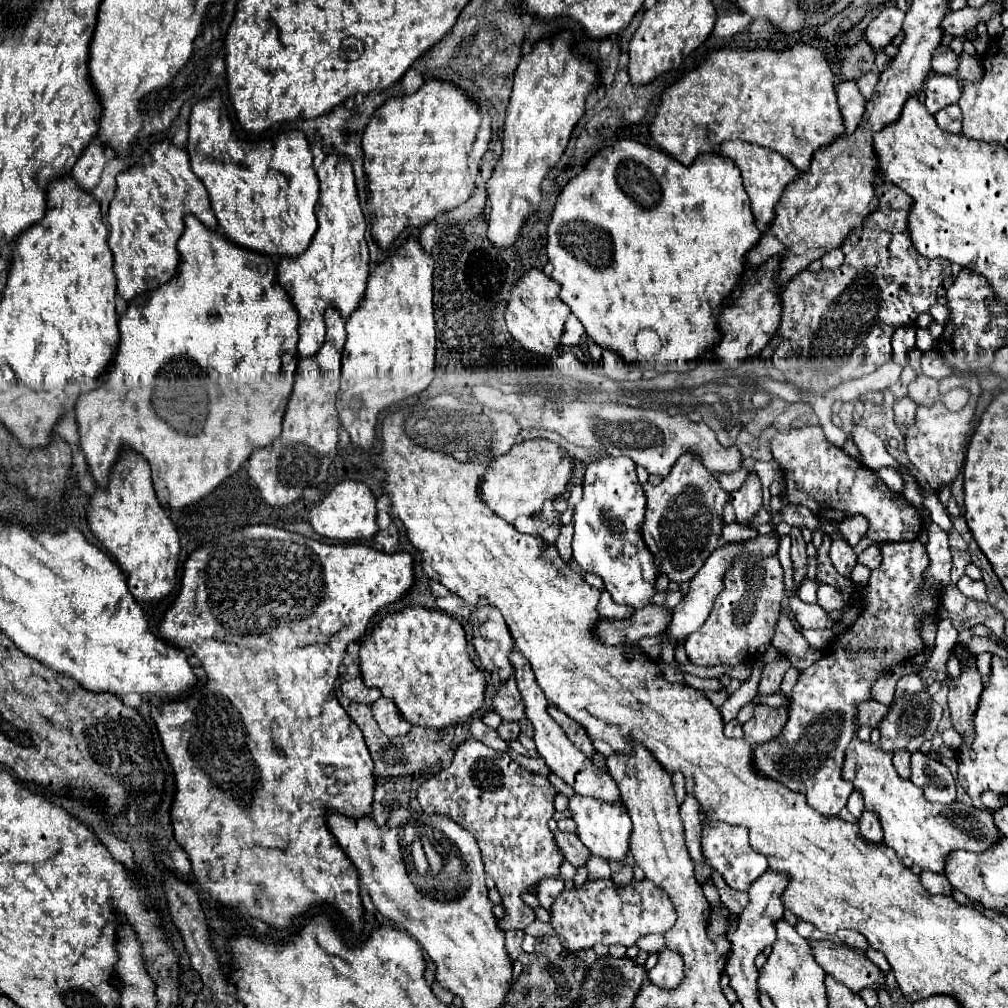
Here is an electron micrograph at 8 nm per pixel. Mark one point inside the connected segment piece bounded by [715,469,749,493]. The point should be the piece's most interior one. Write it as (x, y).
(731, 482)

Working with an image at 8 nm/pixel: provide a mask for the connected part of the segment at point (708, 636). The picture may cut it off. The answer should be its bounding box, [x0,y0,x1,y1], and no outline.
[685,555,783,665]

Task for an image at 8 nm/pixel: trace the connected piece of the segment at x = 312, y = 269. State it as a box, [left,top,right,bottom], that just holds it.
[277,153,369,359]

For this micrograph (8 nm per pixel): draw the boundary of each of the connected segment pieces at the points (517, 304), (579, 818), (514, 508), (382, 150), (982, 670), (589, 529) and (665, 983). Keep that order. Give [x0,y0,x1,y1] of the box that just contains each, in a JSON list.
[[505,269,569,357],[569,795,631,867],[481,439,573,523],[363,81,491,251],[977,653,991,687],[573,457,657,609],[649,949,683,989]]

